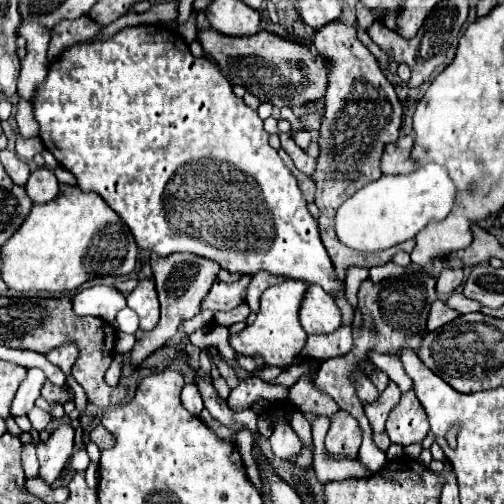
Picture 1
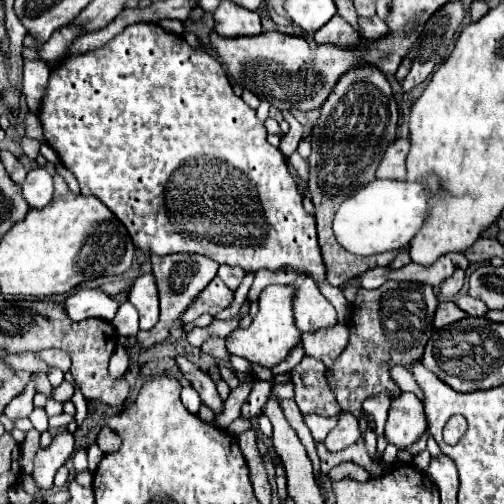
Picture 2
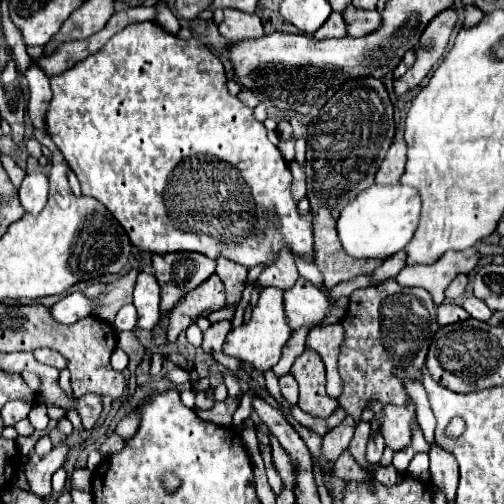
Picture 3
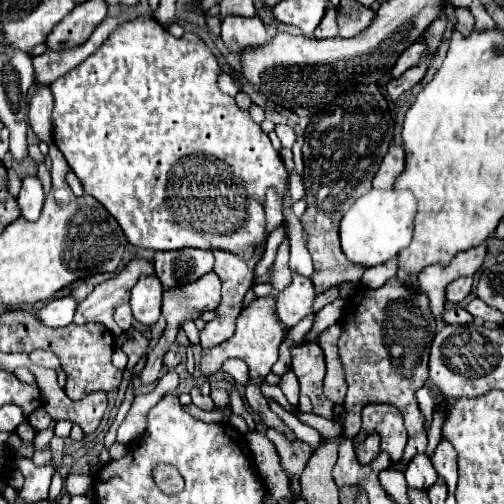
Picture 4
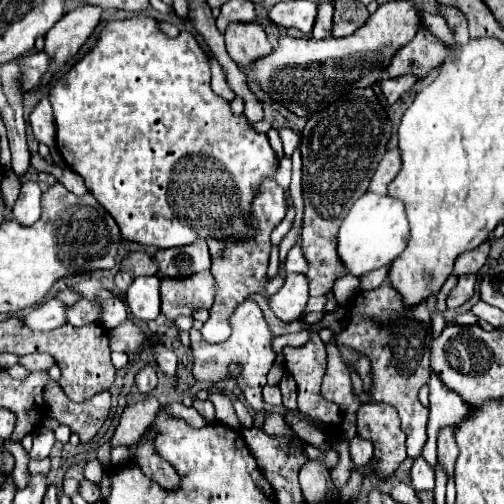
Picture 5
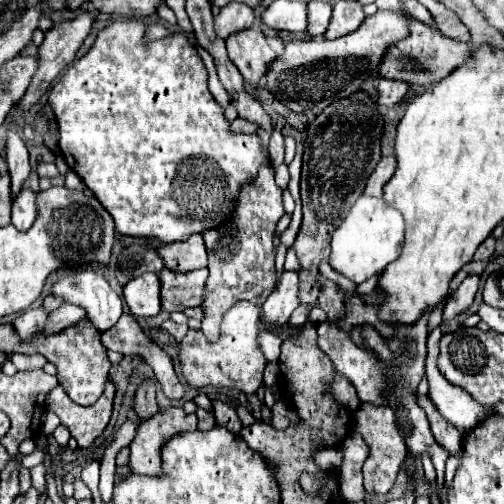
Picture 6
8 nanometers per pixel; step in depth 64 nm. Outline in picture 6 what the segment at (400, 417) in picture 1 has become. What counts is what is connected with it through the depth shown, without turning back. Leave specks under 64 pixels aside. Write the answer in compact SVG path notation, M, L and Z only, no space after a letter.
M362 404L362 408L356 412L356 430L362 434L364 442L370 448L370 456L364 462L364 490L368 494L386 494L396 482L396 474L400 470L400 464L404 460L406 444L400 432L396 432L394 412L388 406L374 406L374 404Z

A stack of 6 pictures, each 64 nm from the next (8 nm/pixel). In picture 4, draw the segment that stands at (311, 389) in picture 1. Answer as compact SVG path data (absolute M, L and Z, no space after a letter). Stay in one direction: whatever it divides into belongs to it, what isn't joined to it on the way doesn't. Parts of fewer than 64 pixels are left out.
M308 342L296 348L290 348L292 354L292 372L300 384L300 404L298 410L312 412L322 418L334 418L334 402L326 400L322 394L322 380L326 372L324 352L316 342Z

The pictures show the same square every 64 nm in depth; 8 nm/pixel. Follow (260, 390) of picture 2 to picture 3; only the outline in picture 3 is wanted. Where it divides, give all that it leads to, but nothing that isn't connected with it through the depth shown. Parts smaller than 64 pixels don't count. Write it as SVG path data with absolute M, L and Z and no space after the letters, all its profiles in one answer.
M249 390L241 399L240 405L235 411L232 418L233 427L240 427L243 424L243 421L250 417L253 408L252 400L253 396L257 394L253 390Z

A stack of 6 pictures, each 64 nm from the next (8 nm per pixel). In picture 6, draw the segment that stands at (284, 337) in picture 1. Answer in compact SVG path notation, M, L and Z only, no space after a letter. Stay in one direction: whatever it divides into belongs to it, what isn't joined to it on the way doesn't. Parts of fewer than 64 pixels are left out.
M250 302L234 304L220 324L220 338L210 342L202 330L188 330L188 334L176 342L182 370L186 384L192 388L204 386L222 386L222 388L238 388L244 394L254 394L262 384L262 372L266 366L266 358L262 356L256 334L262 330L258 306Z

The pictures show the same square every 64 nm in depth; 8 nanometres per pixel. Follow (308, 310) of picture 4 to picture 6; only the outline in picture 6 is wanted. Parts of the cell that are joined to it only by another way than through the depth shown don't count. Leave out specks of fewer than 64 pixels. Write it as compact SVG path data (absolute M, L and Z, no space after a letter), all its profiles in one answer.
M284 272L278 280L276 288L268 296L268 300L260 306L264 328L268 326L282 326L288 322L292 310L300 306L298 302L298 274L296 272Z

